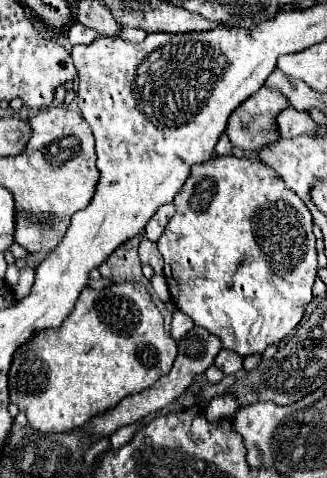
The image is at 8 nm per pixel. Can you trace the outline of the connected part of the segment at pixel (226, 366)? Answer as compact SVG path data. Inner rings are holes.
M221 350L215 358L215 366L223 372L223 374L235 374L243 368L243 358L237 356L237 352L229 352L229 350Z

